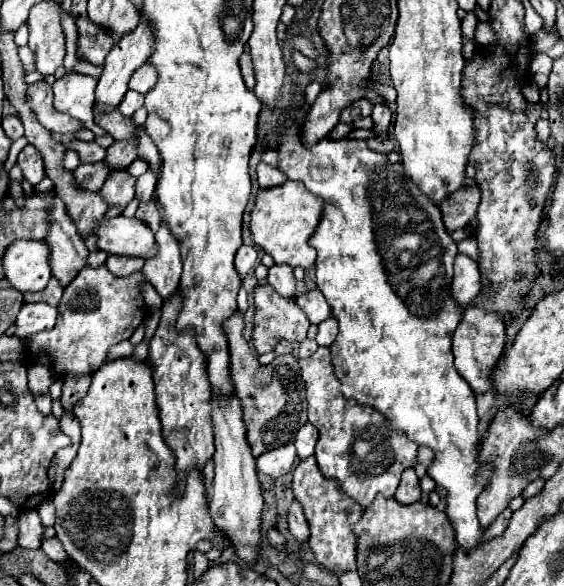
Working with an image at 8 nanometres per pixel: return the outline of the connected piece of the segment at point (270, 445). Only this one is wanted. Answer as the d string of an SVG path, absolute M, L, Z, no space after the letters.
M236 311L224 323L228 343L230 343L230 363L232 381L236 387L236 397L242 405L242 419L246 423L246 439L250 443L252 455L258 457L276 447L294 443L296 431L308 421L306 417L306 393L304 381L300 377L298 359L292 353L278 355L272 363L260 365L250 351L246 339L242 337L242 315Z

